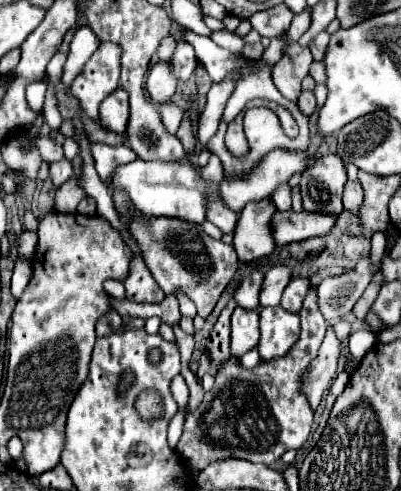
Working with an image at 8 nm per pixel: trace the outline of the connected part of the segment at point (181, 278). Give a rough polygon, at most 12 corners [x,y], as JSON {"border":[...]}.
{"border":[[131,220],[159,286],[206,319],[237,268],[199,224]]}

